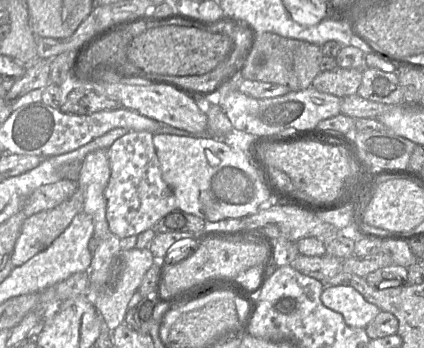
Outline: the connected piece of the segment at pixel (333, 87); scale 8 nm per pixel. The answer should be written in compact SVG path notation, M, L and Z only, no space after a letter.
M337 67L332 71L319 72L312 82L312 87L319 92L344 98L356 94L361 81L361 69Z

